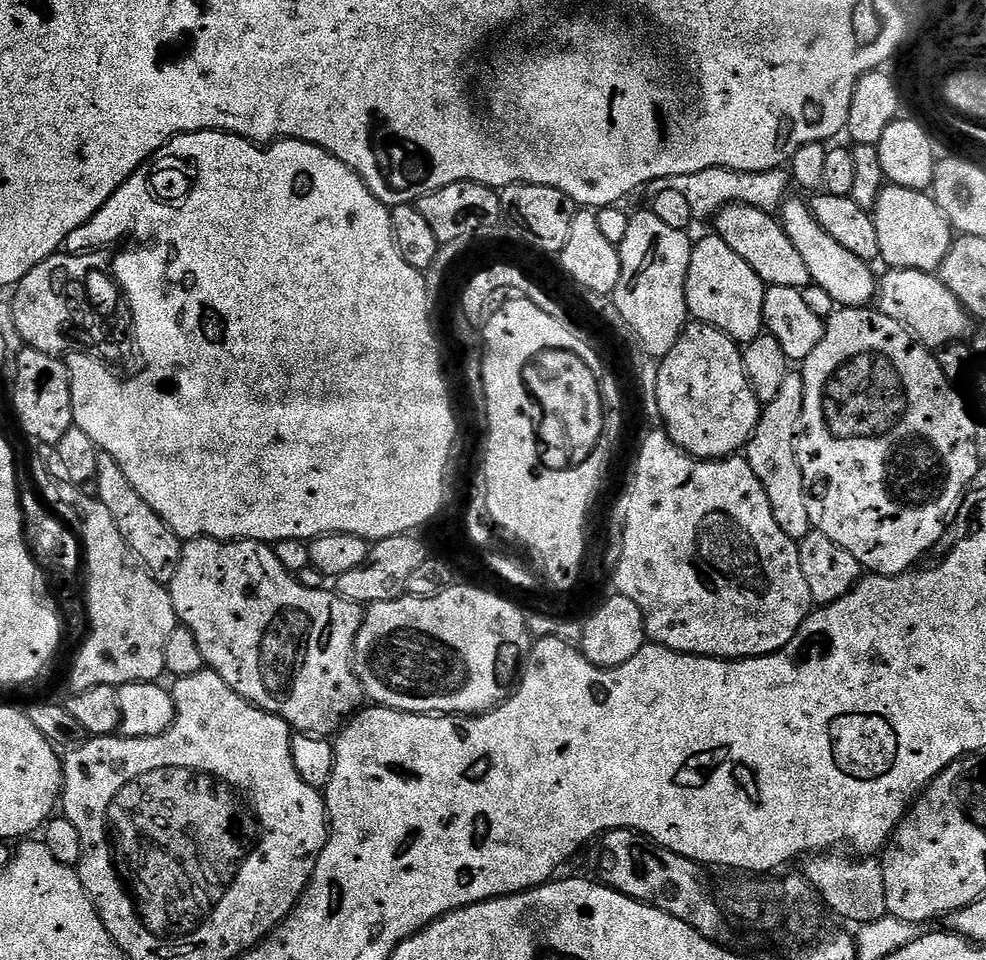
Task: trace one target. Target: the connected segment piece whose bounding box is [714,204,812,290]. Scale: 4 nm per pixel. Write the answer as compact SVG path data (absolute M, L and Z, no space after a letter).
M731 204L715 216L715 224L715 235L720 236L722 242L726 242L726 246L730 246L730 250L734 250L734 254L738 254L738 258L742 258L742 262L746 262L766 286L790 286L803 290L812 283L805 260L799 256L798 250L794 250L794 242L790 242L784 225L773 213L745 204Z

